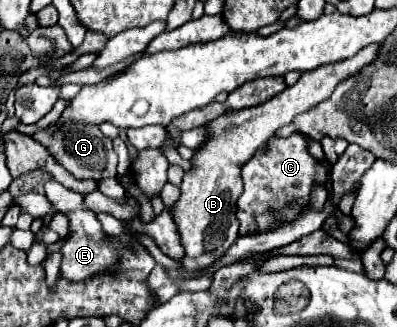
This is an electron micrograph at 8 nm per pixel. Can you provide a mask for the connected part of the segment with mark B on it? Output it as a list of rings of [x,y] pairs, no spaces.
[[[368,44],[364,50],[356,54],[356,58],[348,58],[344,62],[336,62],[332,66],[320,66],[312,72],[304,72],[300,80],[286,88],[276,98],[244,110],[228,110],[222,116],[208,122],[204,128],[208,132],[206,142],[194,150],[192,168],[186,170],[180,198],[174,204],[174,222],[184,246],[184,258],[180,260],[186,272],[208,270],[216,262],[222,260],[226,250],[238,238],[238,218],[236,218],[236,202],[242,194],[242,178],[240,168],[252,154],[264,146],[278,128],[290,124],[298,114],[314,108],[316,104],[330,98],[334,88],[346,78],[358,74],[364,66],[368,66],[378,56],[380,44]]]

